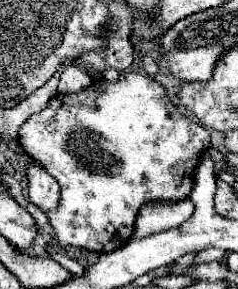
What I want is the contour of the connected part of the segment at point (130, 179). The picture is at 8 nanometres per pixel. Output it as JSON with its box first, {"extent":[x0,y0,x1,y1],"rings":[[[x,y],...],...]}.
{"extent":[18,72,210,254],"rings":[[[122,72],[116,82],[96,80],[80,92],[56,94],[44,110],[32,114],[20,126],[18,142],[60,184],[58,208],[48,214],[56,232],[54,240],[100,254],[128,242],[142,206],[150,202],[178,202],[190,196],[194,170],[202,152],[210,146],[210,134],[200,124],[182,116],[156,80],[136,72]]]}

